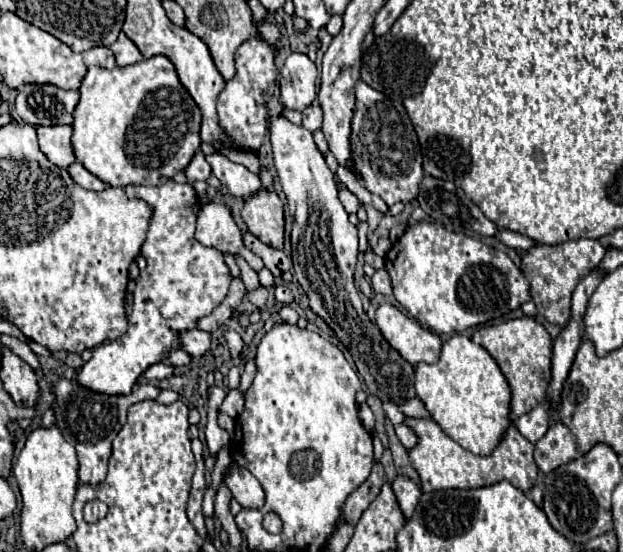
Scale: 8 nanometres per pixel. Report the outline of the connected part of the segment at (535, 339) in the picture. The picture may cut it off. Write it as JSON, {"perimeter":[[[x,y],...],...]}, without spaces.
{"perimeter":[[[513,318],[497,326],[483,326],[473,334],[473,342],[483,346],[497,366],[501,368],[503,376],[511,388],[511,408],[509,420],[517,420],[537,404],[545,400],[545,392],[551,380],[551,336],[547,330],[531,318]]]}

